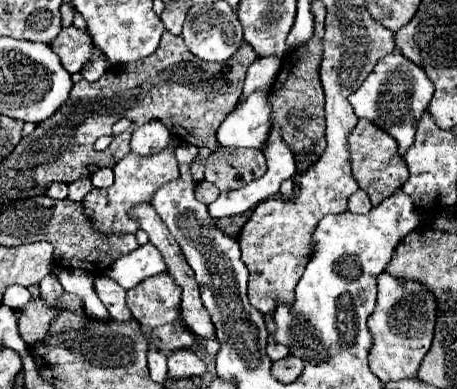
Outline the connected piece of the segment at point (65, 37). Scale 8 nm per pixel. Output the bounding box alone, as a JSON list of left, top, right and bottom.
[52,26,92,74]

